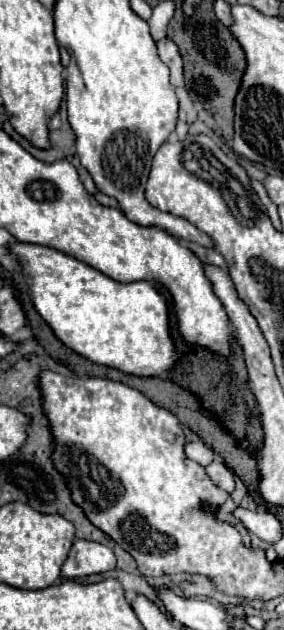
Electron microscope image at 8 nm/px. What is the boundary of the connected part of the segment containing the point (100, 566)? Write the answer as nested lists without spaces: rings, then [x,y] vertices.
[[[76,539],[66,563],[62,565],[62,577],[74,579],[92,573],[104,573],[116,567],[116,555],[106,545],[96,541]]]

